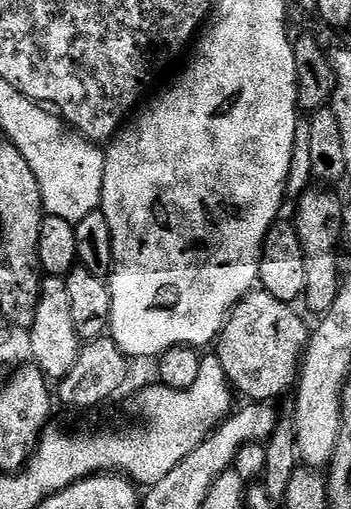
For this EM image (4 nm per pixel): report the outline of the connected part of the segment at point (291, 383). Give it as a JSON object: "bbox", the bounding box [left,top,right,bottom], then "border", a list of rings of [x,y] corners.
{"bbox":[215,288,310,404],"border":[[[254,288],[229,314],[215,343],[215,357],[238,395],[253,404],[269,404],[297,385],[310,327],[288,302],[275,300],[266,290]]]}

